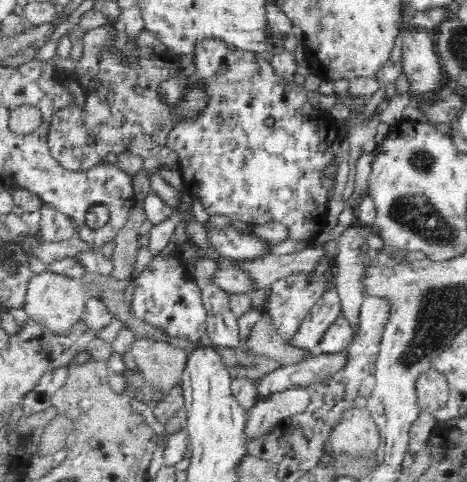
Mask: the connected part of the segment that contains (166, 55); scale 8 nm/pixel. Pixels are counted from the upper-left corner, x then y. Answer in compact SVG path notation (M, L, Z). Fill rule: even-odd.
M104 26L90 30L85 34L83 57L76 64L73 72L77 73L82 88L84 88L85 107L78 109L75 106L57 112L55 120L49 130L49 145L51 154L55 155L68 170L87 170L95 161L109 152L129 151L142 158L151 158L158 155L165 144L167 133L172 123L172 116L166 112L166 106L158 99L157 85L179 69L178 57L170 54L153 35L145 30L140 37L143 56L138 64L122 64L106 52L106 43L109 40L113 26Z

